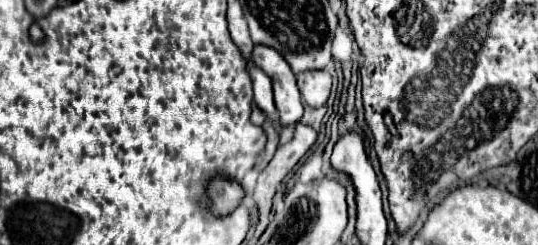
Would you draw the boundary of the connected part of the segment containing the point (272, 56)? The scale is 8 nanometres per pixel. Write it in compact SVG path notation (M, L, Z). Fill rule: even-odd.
M254 45L252 63L262 69L274 83L274 101L280 121L290 125L302 117L302 97L296 85L296 75L288 61L268 45Z

